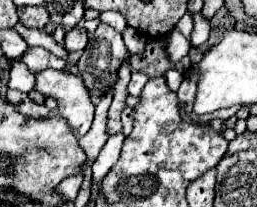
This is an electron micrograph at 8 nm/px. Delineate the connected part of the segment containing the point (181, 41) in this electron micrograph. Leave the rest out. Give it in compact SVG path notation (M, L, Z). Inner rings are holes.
M177 28L169 33L169 42L166 47L169 58L173 63L179 62L186 56L191 48L190 41L184 37Z

